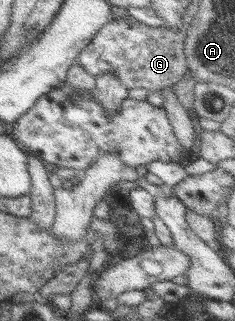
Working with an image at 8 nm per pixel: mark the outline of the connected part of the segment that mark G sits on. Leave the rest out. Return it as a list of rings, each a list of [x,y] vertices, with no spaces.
[[[132,16],[114,19],[102,25],[86,47],[76,55],[74,65],[82,67],[88,75],[114,75],[126,90],[140,88],[149,93],[171,88],[187,72],[183,53],[186,33],[172,32],[166,27],[146,27]]]

